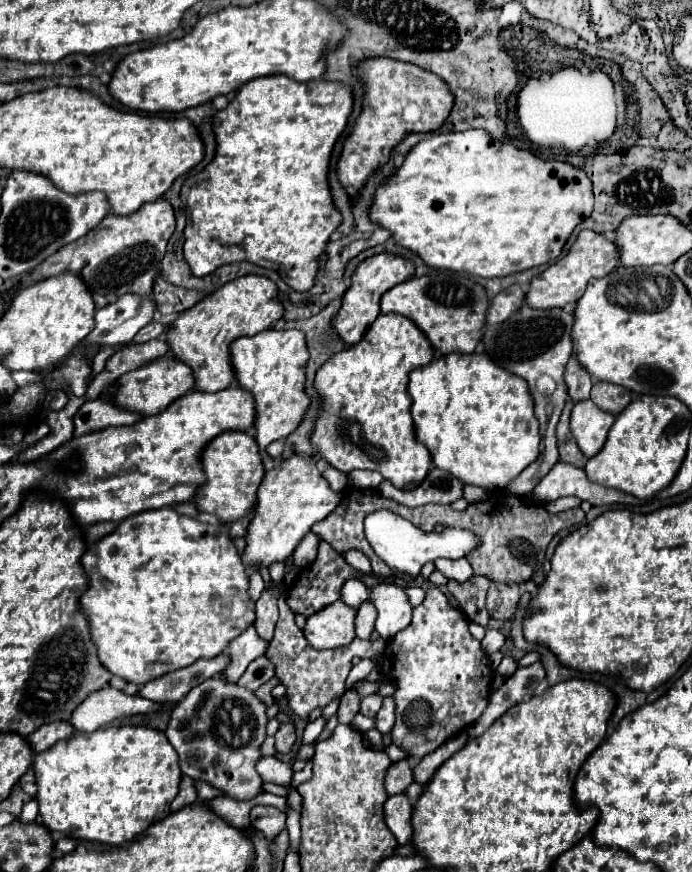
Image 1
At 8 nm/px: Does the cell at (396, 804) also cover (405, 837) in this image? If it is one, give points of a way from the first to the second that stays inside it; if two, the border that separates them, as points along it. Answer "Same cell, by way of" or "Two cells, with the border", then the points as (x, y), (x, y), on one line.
Same cell, by way of (397, 821)

